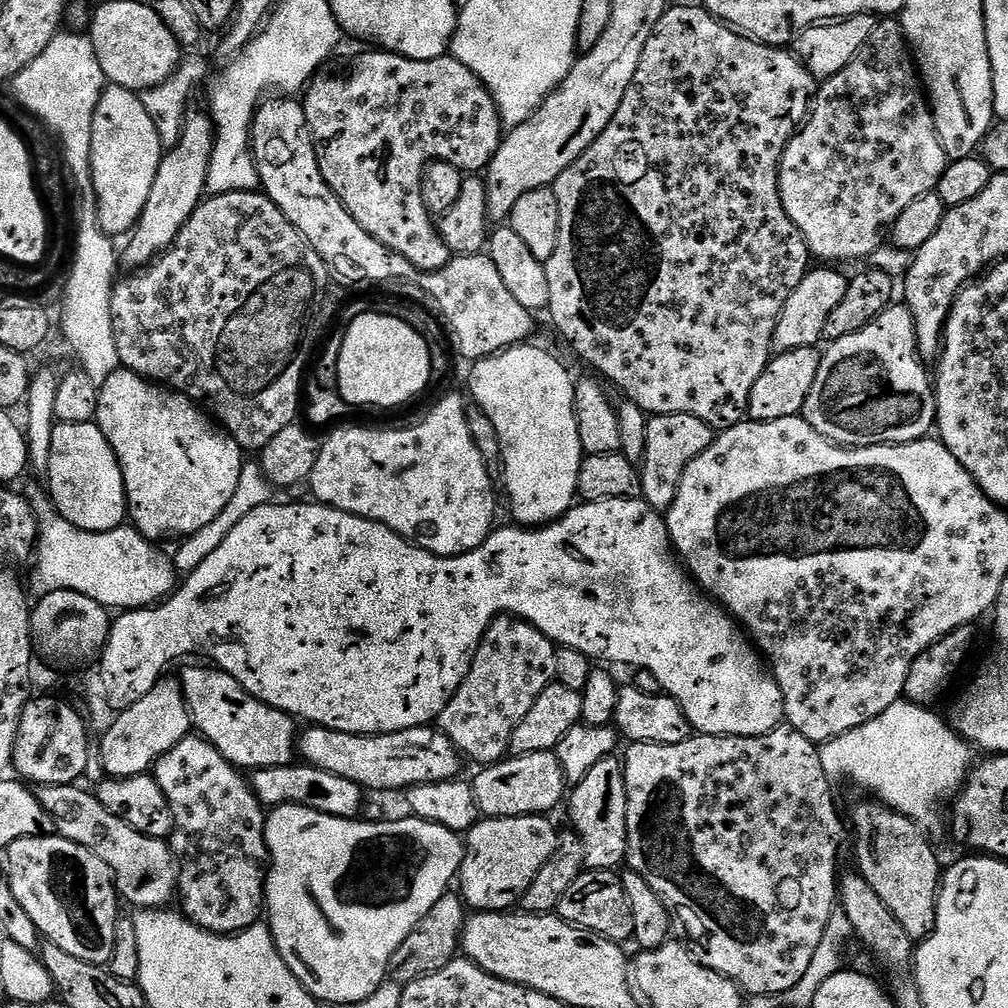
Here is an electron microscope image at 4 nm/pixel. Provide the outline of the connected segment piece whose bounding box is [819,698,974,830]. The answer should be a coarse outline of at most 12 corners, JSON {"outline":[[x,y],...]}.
{"outline":[[907,698],[819,745],[833,781],[921,828],[973,745]]}

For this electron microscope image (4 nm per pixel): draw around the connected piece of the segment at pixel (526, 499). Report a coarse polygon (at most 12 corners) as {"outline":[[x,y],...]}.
{"outline":[[528,342],[475,361],[520,526],[578,500],[574,376]]}

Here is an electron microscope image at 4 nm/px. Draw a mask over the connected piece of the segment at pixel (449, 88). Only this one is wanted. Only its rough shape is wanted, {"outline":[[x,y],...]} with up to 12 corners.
{"outline":[[362,53],[303,93],[320,173],[419,272],[454,254],[422,191],[506,125],[449,54]]}

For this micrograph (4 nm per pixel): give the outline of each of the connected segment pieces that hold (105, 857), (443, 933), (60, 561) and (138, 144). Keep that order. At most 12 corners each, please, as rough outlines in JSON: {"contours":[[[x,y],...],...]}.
{"contours":[[[76,784],[35,789],[57,833],[98,854],[133,909],[178,892],[171,847]],[[449,894],[394,950],[401,985],[442,970],[462,948],[466,905]],[[26,489],[40,521],[37,593],[109,610],[175,591],[171,558],[123,524],[87,532]],[[106,87],[92,182],[105,235],[135,229],[165,151],[141,97]]]}

